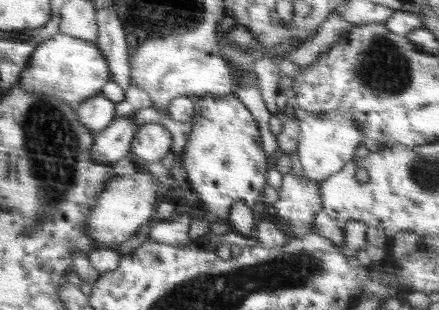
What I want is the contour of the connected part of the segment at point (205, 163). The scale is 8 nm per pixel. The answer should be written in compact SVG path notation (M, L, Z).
M208 94L194 98L193 117L196 122L182 157L189 176L187 183L198 194L200 207L221 218L228 218L234 204L258 208L272 162L262 149L261 135L251 112L232 94Z

